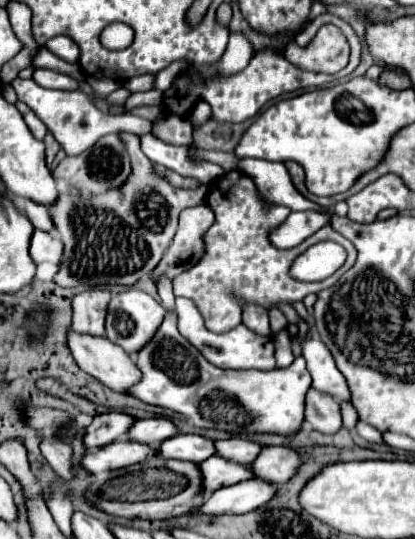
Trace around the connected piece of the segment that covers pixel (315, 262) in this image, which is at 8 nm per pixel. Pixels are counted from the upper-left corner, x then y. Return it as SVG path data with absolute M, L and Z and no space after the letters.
M319 242L293 260L289 276L301 282L325 280L343 266L345 258L347 252L343 246L335 242Z

